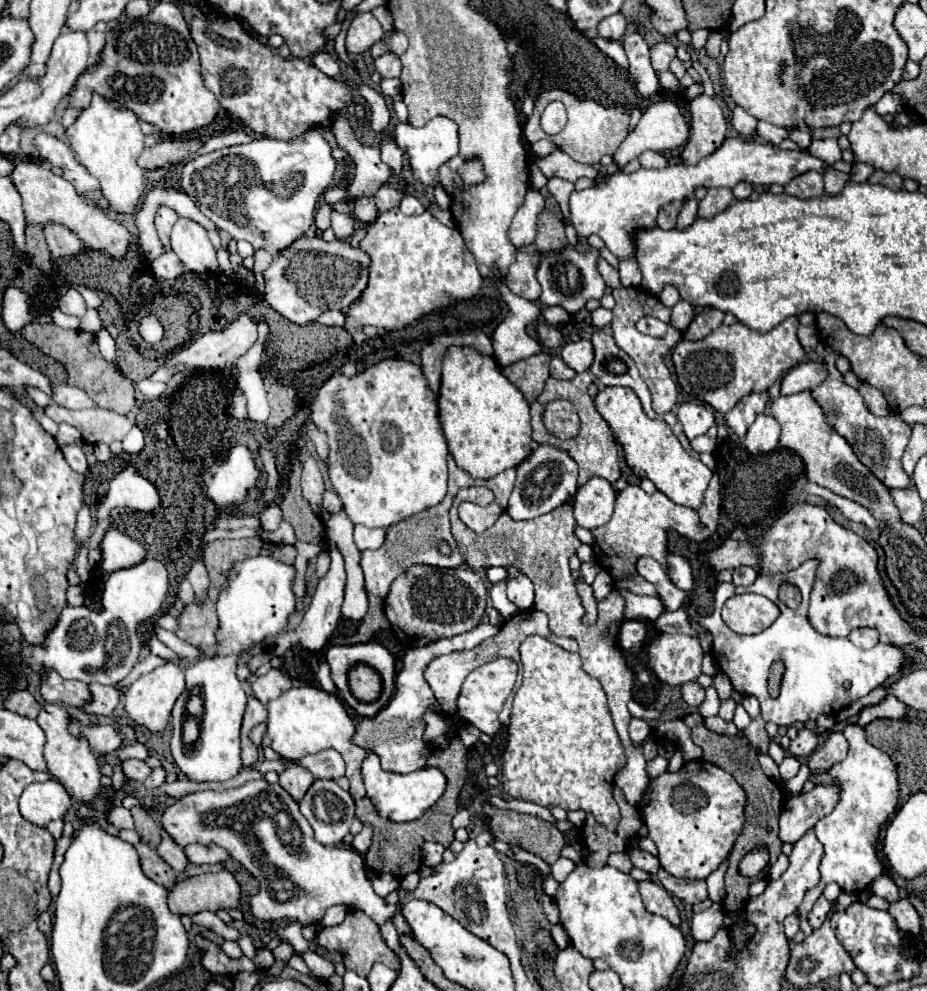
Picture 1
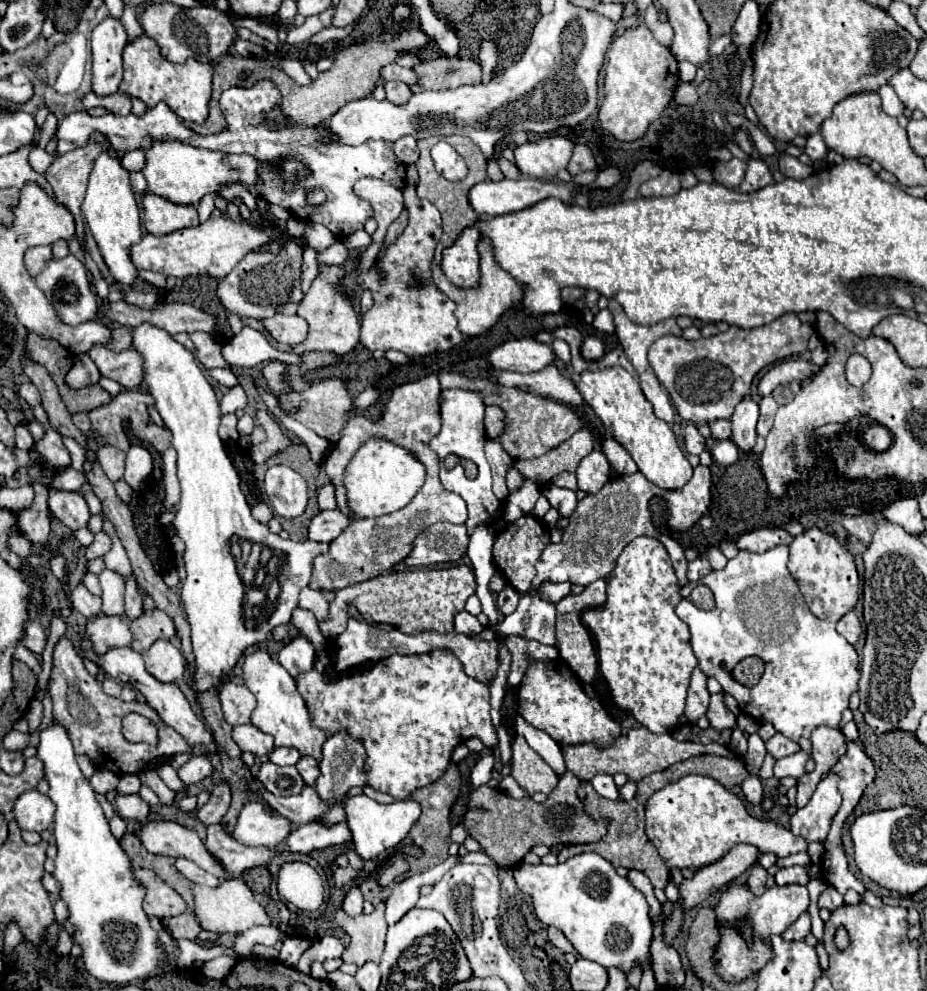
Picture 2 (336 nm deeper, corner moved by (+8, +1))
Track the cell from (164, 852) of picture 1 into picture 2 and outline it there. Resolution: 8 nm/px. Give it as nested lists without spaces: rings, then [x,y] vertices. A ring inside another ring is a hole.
[[[176,858],[176,868],[192,882],[198,882],[198,884],[206,884],[206,886],[218,886],[220,880],[208,872],[204,872],[200,866],[196,866],[194,862],[186,860],[186,858]]]

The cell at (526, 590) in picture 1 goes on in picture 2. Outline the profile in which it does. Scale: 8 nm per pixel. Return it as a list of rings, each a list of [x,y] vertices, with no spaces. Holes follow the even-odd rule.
[[[508,584],[508,586],[498,594],[498,598],[496,598],[496,608],[498,608],[504,616],[508,616],[508,614],[512,614],[512,612],[518,608],[518,600],[520,600],[520,594],[518,594],[516,590],[512,590],[512,586]]]

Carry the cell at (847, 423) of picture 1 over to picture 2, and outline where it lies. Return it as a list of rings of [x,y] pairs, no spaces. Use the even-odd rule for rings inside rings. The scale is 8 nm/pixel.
[[[880,424],[870,426],[870,428],[862,434],[862,438],[864,438],[864,444],[866,444],[868,448],[878,450],[878,452],[888,450],[888,446],[892,444],[892,438],[890,438],[888,430],[886,430],[884,426],[880,426]]]

